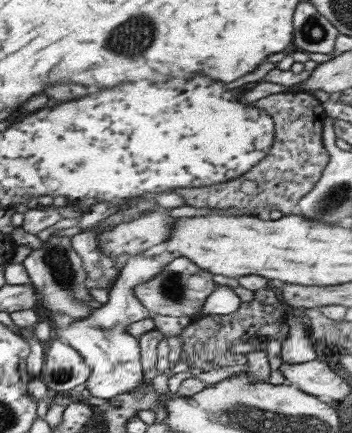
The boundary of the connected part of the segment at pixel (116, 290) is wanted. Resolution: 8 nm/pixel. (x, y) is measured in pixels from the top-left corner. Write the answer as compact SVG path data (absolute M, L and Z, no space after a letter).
M142 253L127 258L126 266L111 290L110 300L92 311L90 317L58 328L57 336L60 339L67 339L67 342L80 352L84 360L91 366L91 377L86 382L91 396L110 400L120 397L122 394L134 392L143 384L145 374L142 349L139 338L132 335L128 327L139 320L152 316L148 307L144 306L144 303L140 302L135 295L135 288L162 273L166 266L168 264L157 262L154 257L146 257Z

